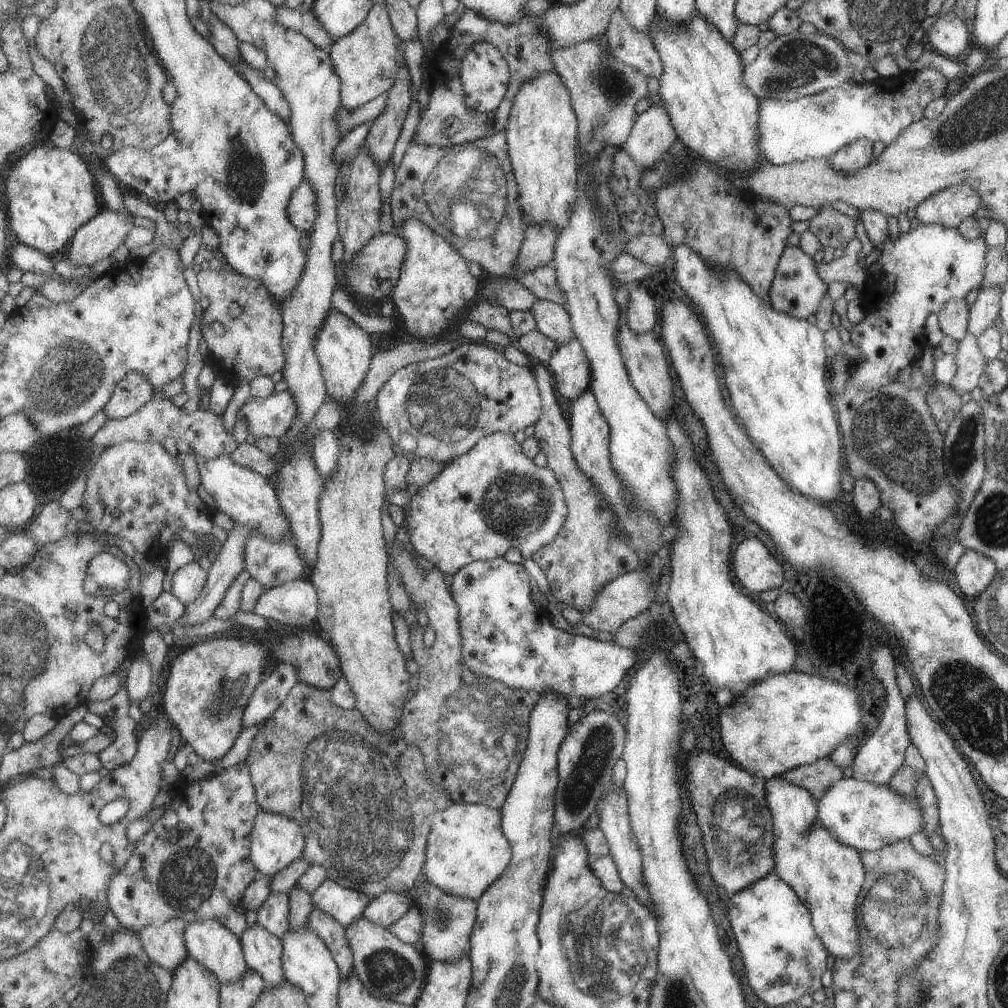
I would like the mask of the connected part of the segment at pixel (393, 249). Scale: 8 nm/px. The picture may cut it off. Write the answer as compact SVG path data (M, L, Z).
M395 232L379 233L373 236L371 240L356 252L356 256L346 264L344 270L347 286L359 294L359 296L369 296L373 300L381 303L389 298L394 290L395 283L398 282L398 276L401 274L402 260L405 259L406 243Z

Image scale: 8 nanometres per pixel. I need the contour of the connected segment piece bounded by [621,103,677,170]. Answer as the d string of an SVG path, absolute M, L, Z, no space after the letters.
M651 103L637 114L633 130L621 147L641 170L656 165L675 140L676 134L665 107Z

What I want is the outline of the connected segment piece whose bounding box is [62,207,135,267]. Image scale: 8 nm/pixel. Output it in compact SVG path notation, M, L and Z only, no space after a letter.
M103 207L97 216L84 224L63 254L63 260L78 265L95 264L117 250L133 228L135 216Z

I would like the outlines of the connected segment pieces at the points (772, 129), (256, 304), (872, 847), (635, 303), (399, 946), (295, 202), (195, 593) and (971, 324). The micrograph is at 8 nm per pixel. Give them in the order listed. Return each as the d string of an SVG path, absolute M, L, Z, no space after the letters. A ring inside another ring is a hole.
M922 69L921 71L902 71L898 76L893 78L886 78L885 80L878 78L872 82L866 82L858 79L857 77L851 80L843 81L839 86L835 88L825 89L818 93L813 93L809 96L799 97L792 101L782 101L765 99L759 101L760 110L758 112L758 152L762 154L762 158L772 165L786 165L794 162L801 162L807 159L827 159L834 154L838 148L841 148L844 144L850 143L855 139L866 138L869 142L882 142L884 146L889 143L893 143L895 138L899 136L906 127L909 127L911 123L922 119L923 109L925 105L931 100L941 97L944 94L948 80L937 69Z
M224 268L223 272L202 270L197 274L197 283L202 295L210 300L202 320L203 337L210 348L213 370L217 376L225 378L234 386L235 378L250 381L261 375L273 376L286 367L287 357L283 350L282 336L284 328L283 311L280 302L269 292L263 281L237 271ZM233 302L238 303L241 313L231 318L229 308ZM213 322L219 322L224 331L215 334Z
M853 777L839 779L816 800L816 815L819 817L819 822L840 843L856 848L859 852L877 851L882 846L901 839L908 839L915 832L923 832L926 823L922 819L922 805L917 802L915 797L911 798L896 793L891 784L876 785L874 782L861 781Z
M627 285L626 289L629 301L625 311L625 322L634 333L642 335L645 330L652 330L657 320L653 300L645 292L645 287L635 288L633 285Z
M365 917L354 920L346 928L349 948L353 956L353 972L373 996L413 1006L421 997L425 983L425 964L413 945L400 941L388 928L373 924Z
M307 180L295 190L288 213L291 222L304 234L310 233L318 219L318 196L314 186Z
M195 559L173 574L171 592L183 604L190 605L200 597L208 581L208 571Z
M995 287L978 288L976 300L970 305L966 332L978 337L987 327L993 326L993 321L998 318L1001 289Z

